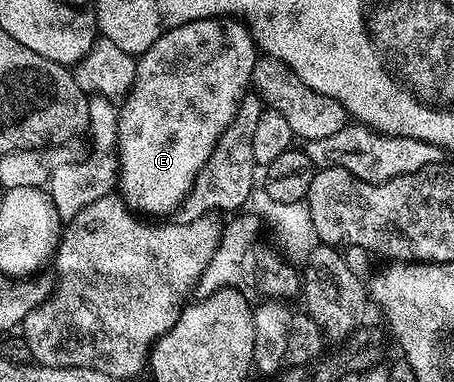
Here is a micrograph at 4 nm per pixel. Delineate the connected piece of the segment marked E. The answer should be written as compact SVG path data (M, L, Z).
M231 17L178 25L178 29L164 32L149 51L139 56L132 88L119 104L117 121L118 194L129 211L140 217L168 217L171 211L180 211L219 139L234 121L240 102L249 94L257 58L258 48L247 27Z

